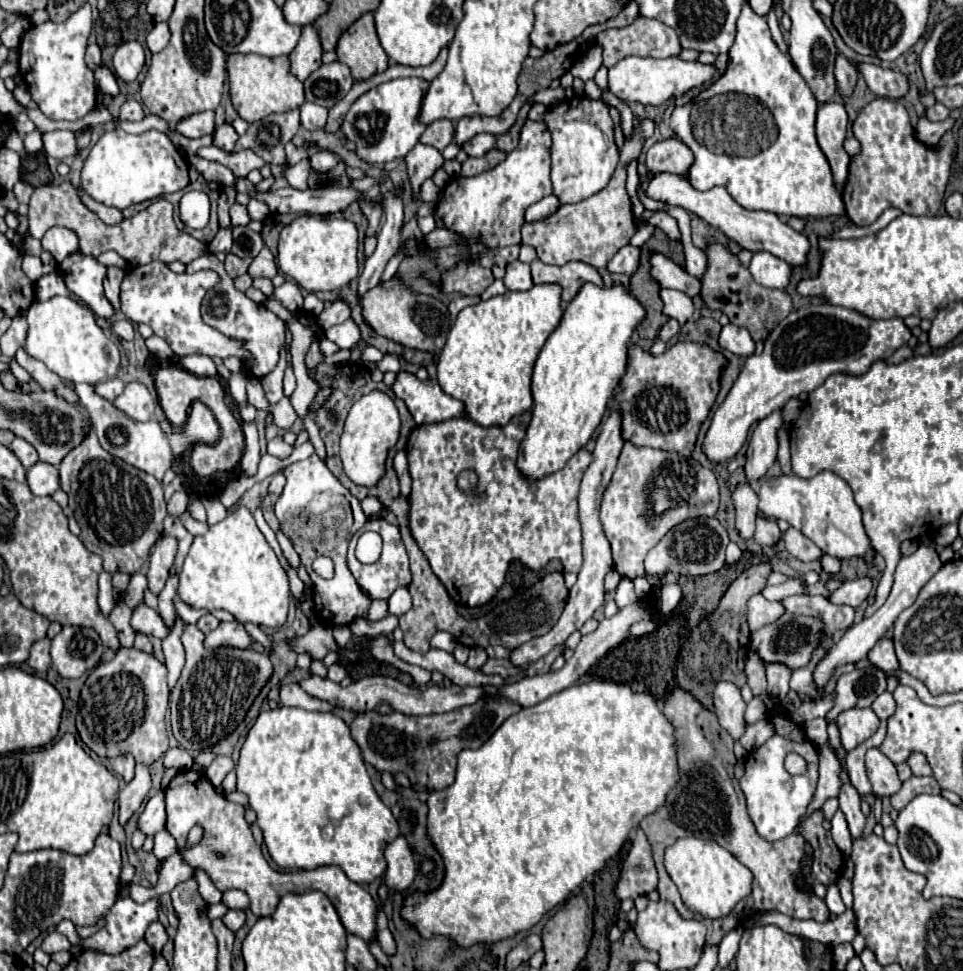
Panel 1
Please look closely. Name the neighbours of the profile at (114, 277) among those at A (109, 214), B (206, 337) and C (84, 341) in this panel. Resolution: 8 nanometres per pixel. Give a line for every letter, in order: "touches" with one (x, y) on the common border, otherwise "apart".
A: apart
B: touches (119, 292)
C: apart

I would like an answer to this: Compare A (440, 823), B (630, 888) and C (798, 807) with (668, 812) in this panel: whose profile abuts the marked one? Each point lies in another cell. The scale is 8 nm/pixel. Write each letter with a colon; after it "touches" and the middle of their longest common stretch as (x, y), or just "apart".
A: touches (677, 766)
B: touches (652, 857)
C: touches (751, 819)

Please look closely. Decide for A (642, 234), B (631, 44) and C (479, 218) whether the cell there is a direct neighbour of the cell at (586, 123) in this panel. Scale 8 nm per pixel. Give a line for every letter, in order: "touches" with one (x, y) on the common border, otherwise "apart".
A: apart
B: apart
C: touches (550, 155)

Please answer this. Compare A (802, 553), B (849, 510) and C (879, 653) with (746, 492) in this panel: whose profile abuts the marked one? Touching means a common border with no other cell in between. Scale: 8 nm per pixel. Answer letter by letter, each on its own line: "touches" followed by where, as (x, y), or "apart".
A: apart
B: touches (758, 504)
C: apart

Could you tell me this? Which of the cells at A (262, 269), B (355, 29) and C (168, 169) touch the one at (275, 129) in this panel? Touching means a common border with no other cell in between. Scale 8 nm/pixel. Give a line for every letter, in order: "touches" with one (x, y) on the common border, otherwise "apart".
A: apart
B: apart
C: apart

